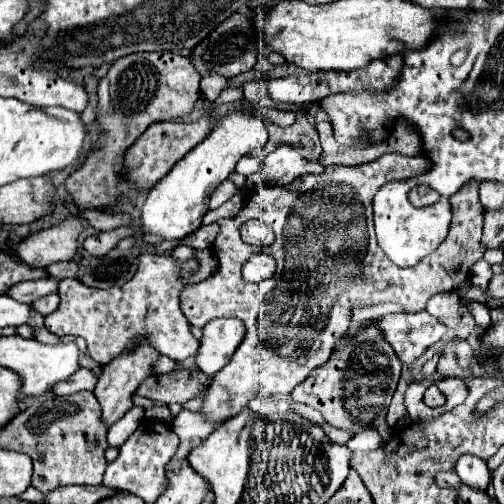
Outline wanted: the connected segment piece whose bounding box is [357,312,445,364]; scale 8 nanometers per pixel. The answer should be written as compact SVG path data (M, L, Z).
M427 312L381 316L365 322L357 330L365 330L367 326L375 326L383 334L403 364L411 364L423 356L425 350L439 342L445 334L445 326L441 326Z

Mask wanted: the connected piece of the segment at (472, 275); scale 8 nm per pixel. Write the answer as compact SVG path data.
M483 259L469 270L469 280L471 280L471 284L473 284L475 288L481 288L481 290L487 290L492 276L491 266Z

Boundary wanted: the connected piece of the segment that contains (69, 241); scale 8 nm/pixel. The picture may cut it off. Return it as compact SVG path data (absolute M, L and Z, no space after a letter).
M73 214L59 226L29 234L17 246L17 256L31 268L45 268L55 262L69 262L77 254L77 236L83 230L83 218Z

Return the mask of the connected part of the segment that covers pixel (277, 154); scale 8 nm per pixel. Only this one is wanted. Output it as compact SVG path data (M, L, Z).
M283 142L265 156L261 164L261 178L271 186L281 186L283 182L291 182L299 176L299 168L307 166L311 166L311 162L301 156L299 148Z

